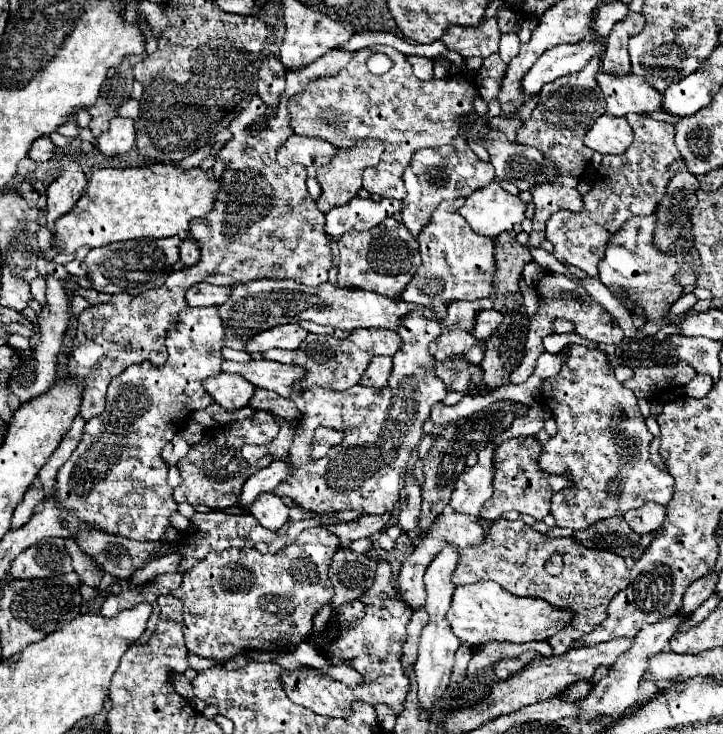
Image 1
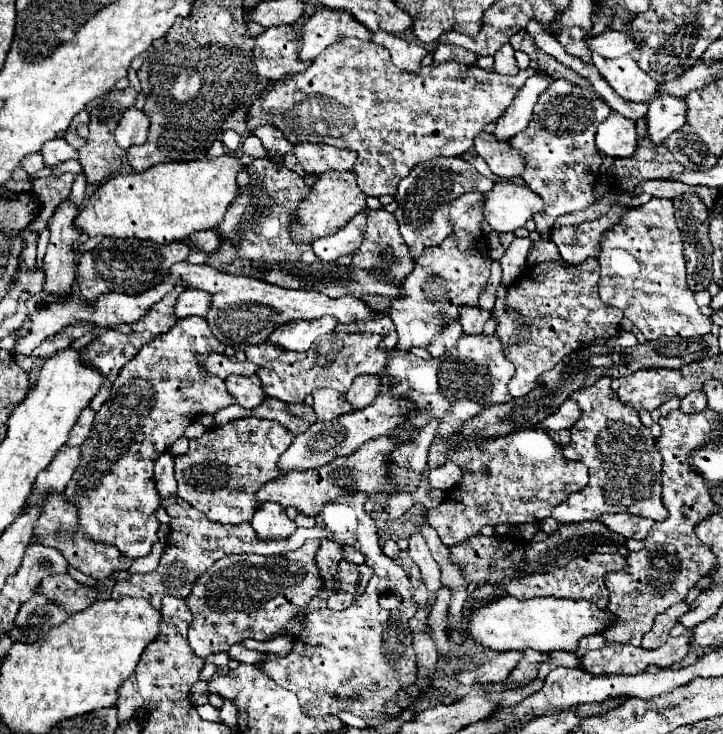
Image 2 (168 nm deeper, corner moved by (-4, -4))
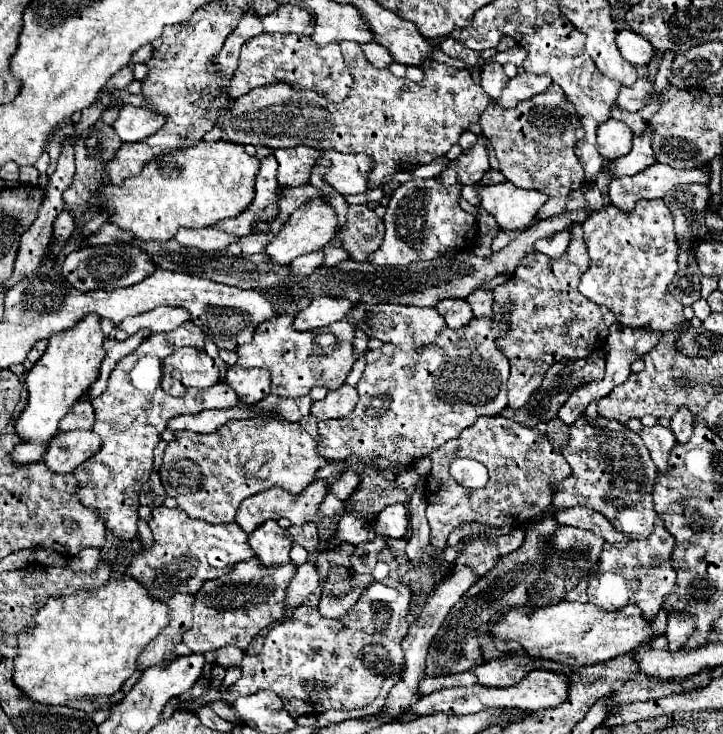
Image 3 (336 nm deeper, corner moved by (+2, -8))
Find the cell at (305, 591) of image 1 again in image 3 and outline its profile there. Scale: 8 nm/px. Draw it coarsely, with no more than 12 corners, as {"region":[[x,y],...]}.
{"region":[[294,562],[204,582],[184,644],[248,648],[284,618]]}

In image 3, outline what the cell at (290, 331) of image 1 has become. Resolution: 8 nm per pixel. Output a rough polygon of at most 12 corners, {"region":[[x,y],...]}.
{"region":[[316,298],[294,318],[294,330],[324,328],[350,312],[346,298]]}

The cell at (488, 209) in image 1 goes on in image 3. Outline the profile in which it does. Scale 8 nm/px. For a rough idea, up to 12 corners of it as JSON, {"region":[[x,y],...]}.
{"region":[[512,182],[478,188],[480,206],[506,232],[526,230],[548,200]]}

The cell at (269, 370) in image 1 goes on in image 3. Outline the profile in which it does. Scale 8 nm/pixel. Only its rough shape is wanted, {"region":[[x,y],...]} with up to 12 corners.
{"region":[[182,348],[162,364],[162,390],[220,382],[214,360],[198,348]]}

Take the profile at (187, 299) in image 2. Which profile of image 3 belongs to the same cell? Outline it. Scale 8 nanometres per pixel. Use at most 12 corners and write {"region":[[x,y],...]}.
{"region":[[162,306],[126,318],[118,328],[134,334],[138,328],[170,332],[188,320],[180,306]]}

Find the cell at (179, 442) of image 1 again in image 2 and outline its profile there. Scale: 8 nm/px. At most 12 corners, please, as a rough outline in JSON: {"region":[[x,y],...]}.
{"region":[[162,454],[154,468],[162,500],[176,494],[174,458]]}

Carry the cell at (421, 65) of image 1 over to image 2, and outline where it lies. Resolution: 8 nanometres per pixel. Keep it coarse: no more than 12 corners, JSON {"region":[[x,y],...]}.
{"region":[[392,34],[372,40],[402,70],[418,72],[428,50]]}

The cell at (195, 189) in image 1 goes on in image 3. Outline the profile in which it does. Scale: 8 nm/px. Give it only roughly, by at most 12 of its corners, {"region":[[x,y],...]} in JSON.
{"region":[[216,142],[106,186],[136,240],[236,218],[260,160]]}

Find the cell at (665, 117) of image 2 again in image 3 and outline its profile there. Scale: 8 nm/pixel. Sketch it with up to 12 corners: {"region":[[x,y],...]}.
{"region":[[652,126],[634,136],[630,154],[612,164],[614,178],[634,176],[654,164]]}

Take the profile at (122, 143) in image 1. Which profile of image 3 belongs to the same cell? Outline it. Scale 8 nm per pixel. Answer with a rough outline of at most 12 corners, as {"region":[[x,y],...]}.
{"region":[[130,104],[112,124],[122,142],[138,142],[164,126],[164,116]]}

